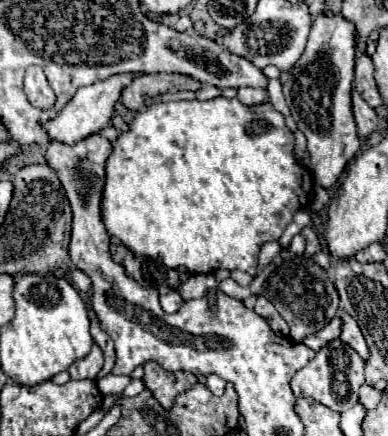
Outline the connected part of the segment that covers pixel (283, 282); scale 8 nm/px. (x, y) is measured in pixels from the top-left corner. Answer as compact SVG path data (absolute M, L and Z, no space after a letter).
M283 248L267 268L263 268L249 286L239 286L233 278L227 278L223 282L217 282L217 288L221 288L225 294L245 300L249 294L265 296L275 310L281 314L281 318L291 328L291 338L295 342L301 342L305 336L321 330L325 324L331 322L331 318L339 310L339 296L329 280L327 272L309 256L297 256L293 250Z

